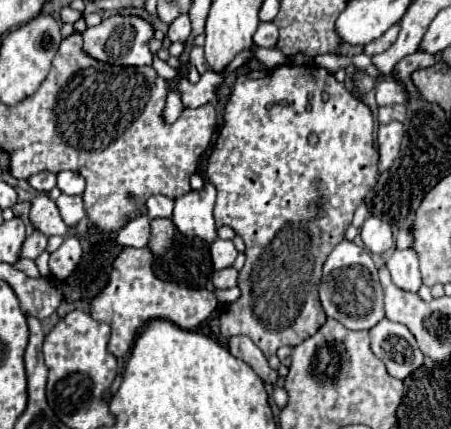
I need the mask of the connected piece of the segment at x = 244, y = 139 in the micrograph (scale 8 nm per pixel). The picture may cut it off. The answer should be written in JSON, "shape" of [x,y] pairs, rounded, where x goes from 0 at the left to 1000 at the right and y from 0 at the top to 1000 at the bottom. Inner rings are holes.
{"shape":[[[654,149],[614,154],[579,186],[525,177],[494,280],[499,284],[477,345],[459,368],[455,410],[481,443],[481,531],[512,527],[539,555],[548,573],[548,606],[525,648],[534,695],[508,709],[486,737],[490,783],[517,788],[543,779],[579,811],[588,834],[596,834],[623,807],[667,802],[721,755],[725,737],[703,690],[716,611],[761,559],[787,485],[827,438],[840,401],[858,401],[867,378],[880,368],[894,322],[894,289],[840,289],[836,364],[831,275],[823,256],[796,228],[769,214],[769,205],[721,159]]]}

